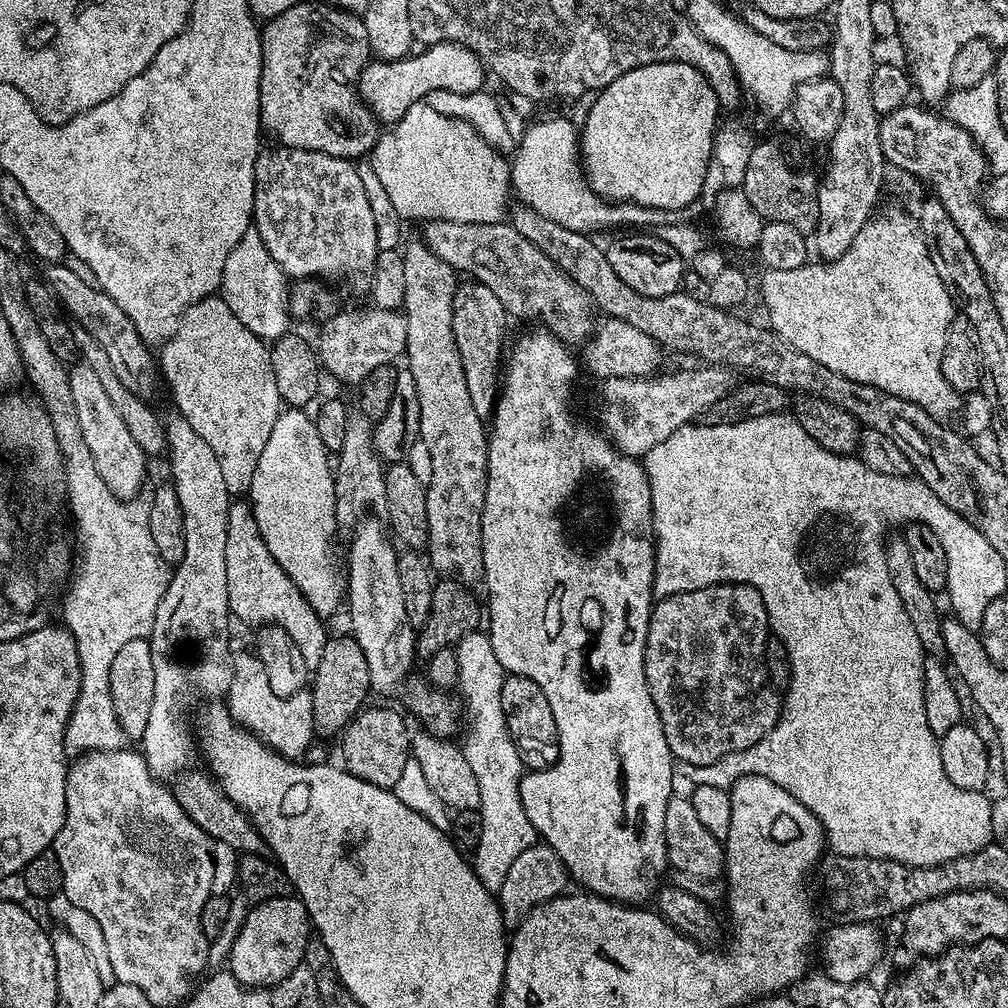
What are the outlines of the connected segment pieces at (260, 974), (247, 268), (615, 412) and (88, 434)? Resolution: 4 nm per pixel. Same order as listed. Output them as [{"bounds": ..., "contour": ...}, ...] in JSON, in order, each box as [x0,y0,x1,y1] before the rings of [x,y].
[{"bounds":[227,894,310,989],"contour":[[[293,894],[263,900],[261,904],[249,907],[248,916],[242,922],[242,930],[238,930],[238,938],[234,938],[234,946],[228,955],[227,971],[247,988],[271,989],[282,982],[286,974],[305,963],[308,932],[310,933],[308,911],[299,896]]]},{"bounds":[218,226,289,342],"contour":[[[255,226],[248,228],[246,234],[242,234],[238,246],[230,250],[230,258],[226,258],[226,266],[222,270],[222,282],[218,292],[226,306],[234,310],[238,322],[242,322],[242,326],[246,326],[250,334],[265,342],[271,342],[289,331],[289,287],[289,277],[284,275],[282,266],[278,266],[274,258],[270,258],[270,250],[266,250],[258,230]]]},{"bounds":[596,366,738,458],"contour":[[[696,366],[673,376],[657,374],[651,378],[610,378],[600,387],[600,405],[596,408],[599,427],[622,454],[643,458],[658,442],[666,442],[674,430],[693,423],[714,402],[726,398],[738,380],[729,369]]]},{"bounds":[68,362,146,501],"contour":[[[83,362],[75,363],[68,371],[68,385],[70,386],[70,394],[73,395],[74,410],[78,427],[81,429],[82,440],[90,449],[98,476],[102,478],[102,482],[108,486],[108,490],[118,499],[125,501],[135,499],[141,493],[139,490],[144,484],[144,463],[146,463],[144,451],[140,449],[138,442],[134,442],[130,430],[126,430],[126,425],[122,422],[122,418],[119,417],[119,413],[103,389],[98,374],[94,373],[92,368]]]}]

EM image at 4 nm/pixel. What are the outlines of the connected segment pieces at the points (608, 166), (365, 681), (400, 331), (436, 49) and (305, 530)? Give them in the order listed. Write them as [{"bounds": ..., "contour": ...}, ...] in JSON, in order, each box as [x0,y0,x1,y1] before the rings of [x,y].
[{"bounds":[579,60,722,210],"contour":[[[673,60],[670,62],[658,62],[657,64],[638,66],[626,74],[622,74],[622,78],[614,78],[614,82],[610,82],[605,88],[599,89],[595,96],[596,101],[589,106],[588,113],[584,116],[584,126],[582,124],[582,131],[579,133],[579,147],[582,149],[583,176],[592,189],[599,196],[604,197],[605,200],[621,204],[650,206],[658,210],[678,210],[682,206],[690,206],[694,202],[694,198],[698,198],[698,194],[705,191],[704,179],[708,176],[708,164],[710,168],[714,160],[712,141],[718,131],[716,115],[721,115],[722,112],[720,99],[714,94],[714,90],[707,78],[697,68],[684,62],[674,62]]]},{"bounds":[310,634,372,737],"contour":[[[350,634],[344,636],[333,635],[326,642],[322,650],[322,658],[318,666],[310,676],[310,691],[312,693],[312,705],[314,706],[314,726],[316,727],[316,736],[336,736],[339,737],[347,728],[348,724],[361,711],[363,702],[372,692],[372,683],[370,682],[370,670],[366,666],[366,654],[362,654],[362,646]]]},{"bounds":[318,306,406,385],"contour":[[[375,306],[360,308],[357,312],[348,312],[341,310],[334,318],[330,318],[325,324],[319,325],[320,344],[318,343],[318,359],[321,369],[328,372],[336,380],[341,380],[344,384],[359,385],[360,381],[370,374],[377,366],[386,366],[387,364],[395,365],[396,359],[405,355],[404,347],[406,346],[406,322],[399,311],[391,312],[382,310]]]},{"bounds":[360,42,486,125],"contour":[[[445,42],[429,44],[420,51],[424,52],[409,54],[403,60],[369,62],[360,72],[360,99],[381,125],[397,124],[412,104],[421,103],[428,97],[430,90],[435,88],[454,90],[458,94],[470,94],[485,87],[486,65],[469,48]]]},{"bounds":[246,407,342,618],"contour":[[[285,407],[281,411],[280,417],[274,422],[274,430],[270,430],[270,438],[266,438],[266,446],[262,449],[262,458],[258,458],[258,466],[254,466],[254,478],[248,487],[246,500],[252,506],[254,522],[258,524],[258,534],[262,536],[262,542],[266,544],[266,550],[270,550],[274,562],[278,562],[278,566],[282,566],[284,573],[294,582],[294,586],[298,588],[306,602],[316,611],[317,615],[321,618],[329,618],[328,616],[334,615],[336,607],[339,604],[341,607],[342,604],[342,576],[341,573],[340,576],[336,573],[336,560],[332,557],[332,535],[338,532],[336,522],[336,495],[334,494],[334,468],[330,463],[330,453],[322,446],[322,438],[318,438],[316,421],[307,411],[290,407]]]}]

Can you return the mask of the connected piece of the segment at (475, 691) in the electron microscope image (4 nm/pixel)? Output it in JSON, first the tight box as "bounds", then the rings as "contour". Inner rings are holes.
{"bounds":[454,630,538,893],"contour":[[[477,630],[466,634],[455,645],[454,651],[457,658],[457,685],[460,696],[464,699],[462,704],[462,724],[468,729],[464,732],[462,747],[466,754],[466,762],[470,762],[474,779],[478,781],[478,798],[480,799],[480,821],[482,822],[482,834],[478,838],[474,849],[474,867],[476,877],[483,882],[488,891],[499,893],[502,886],[502,878],[506,878],[506,870],[514,863],[514,858],[522,854],[532,844],[537,843],[538,837],[530,818],[526,818],[526,810],[522,810],[522,798],[520,797],[520,779],[524,777],[526,765],[522,757],[521,749],[512,741],[510,730],[506,726],[506,714],[502,714],[502,682],[505,678],[502,662],[498,662],[498,654],[494,654],[492,637],[487,631]]]}

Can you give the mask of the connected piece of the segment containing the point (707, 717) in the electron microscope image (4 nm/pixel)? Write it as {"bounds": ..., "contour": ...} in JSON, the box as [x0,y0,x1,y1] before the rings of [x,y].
{"bounds":[644,584,782,764],"contour":[[[715,584],[706,586],[702,590],[690,590],[682,594],[674,594],[657,599],[652,605],[652,620],[648,623],[646,634],[646,650],[644,651],[644,673],[646,686],[650,690],[650,698],[654,698],[654,706],[658,710],[658,718],[662,722],[662,730],[666,734],[666,746],[670,746],[673,757],[687,764],[713,764],[731,752],[754,748],[780,720],[780,706],[782,696],[772,687],[768,678],[768,670],[764,666],[766,646],[770,639],[768,615],[766,606],[762,602],[762,594],[754,590],[749,584]]]}

